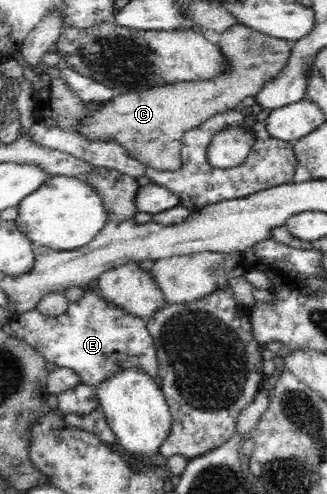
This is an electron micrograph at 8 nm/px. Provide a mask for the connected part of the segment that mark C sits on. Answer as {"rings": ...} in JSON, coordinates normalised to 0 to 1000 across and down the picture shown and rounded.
{"rings":[[[737,45],[673,71],[664,91],[691,140],[639,162],[492,168],[456,182],[352,194],[281,229],[242,259],[242,269],[284,281],[352,281],[382,296],[401,318],[480,344],[541,344],[557,330],[557,271],[657,231],[737,213],[743,198],[783,196],[804,174],[865,142],[893,107],[893,85],[817,71]]]}

